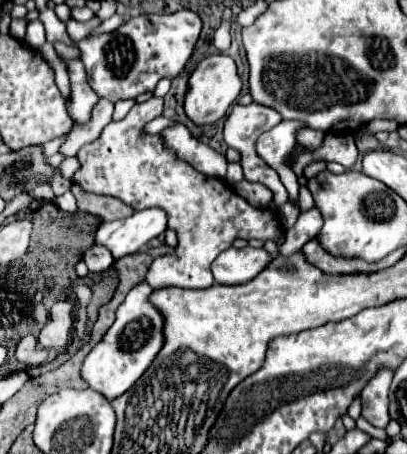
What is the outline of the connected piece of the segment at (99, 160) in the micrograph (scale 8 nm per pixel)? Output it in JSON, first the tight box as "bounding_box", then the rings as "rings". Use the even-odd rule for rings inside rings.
{"bounding_box":[74,98,282,290],"rings":[[[152,98],[148,102],[134,104],[134,108],[128,112],[128,116],[124,120],[110,122],[102,130],[102,134],[96,142],[84,146],[78,152],[78,160],[82,162],[82,168],[76,172],[74,182],[78,182],[86,192],[120,198],[124,204],[132,206],[135,211],[152,208],[152,206],[166,210],[168,228],[176,230],[178,246],[172,254],[166,254],[166,256],[156,258],[152,262],[148,276],[146,276],[146,282],[154,290],[160,290],[160,288],[208,288],[214,284],[212,272],[208,270],[210,264],[214,262],[214,258],[222,250],[230,248],[236,238],[282,238],[280,216],[278,216],[278,212],[274,212],[270,208],[266,208],[266,210],[254,208],[242,196],[238,196],[226,182],[206,178],[204,174],[196,172],[190,164],[176,160],[172,156],[172,152],[168,152],[164,148],[162,138],[158,134],[156,136],[142,134],[146,120],[152,120],[160,114],[162,114],[162,98]]]}

